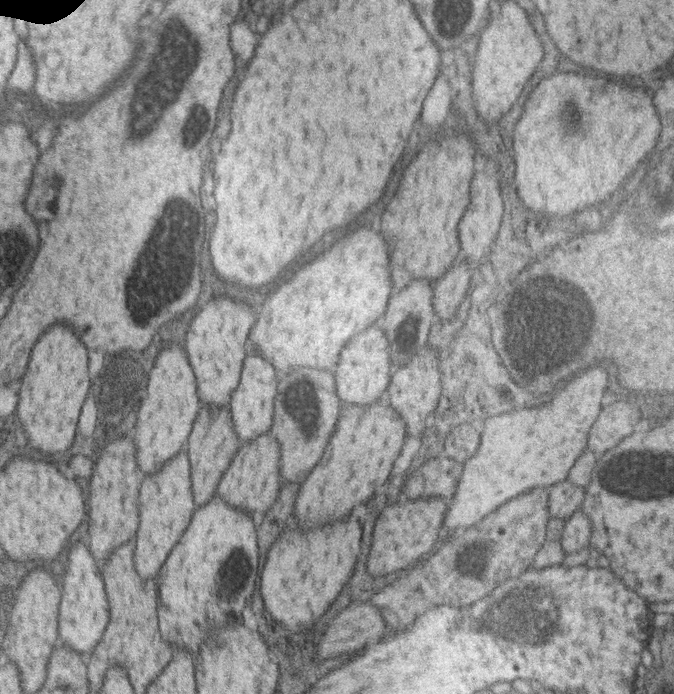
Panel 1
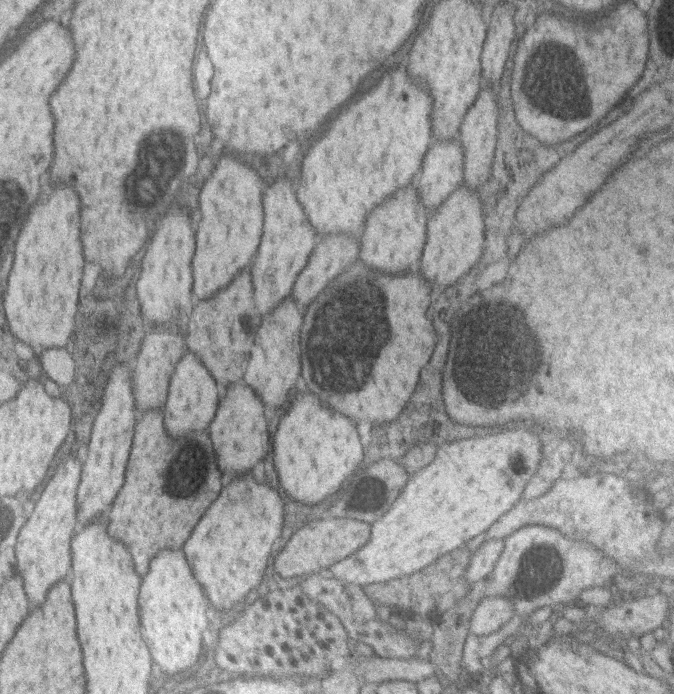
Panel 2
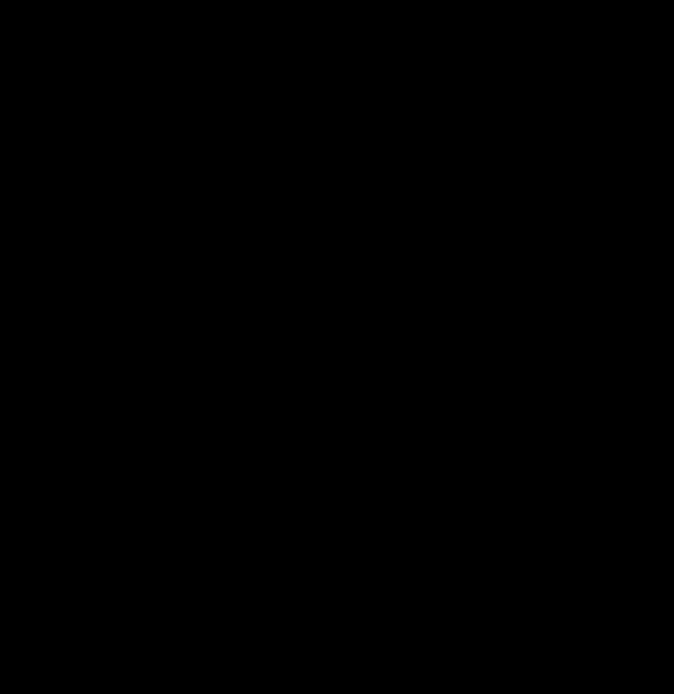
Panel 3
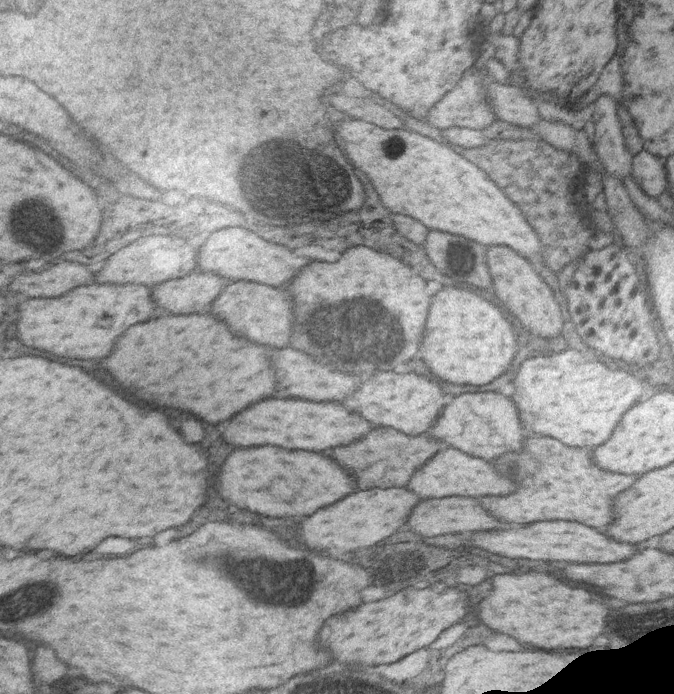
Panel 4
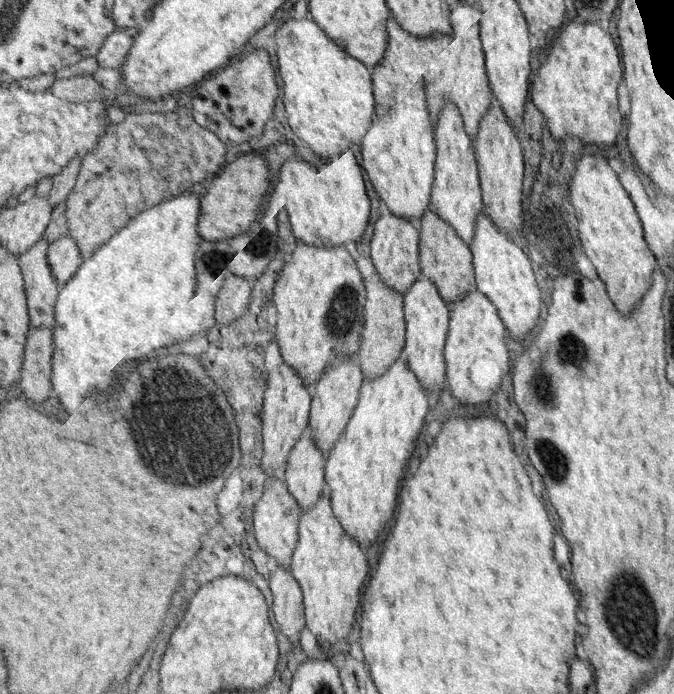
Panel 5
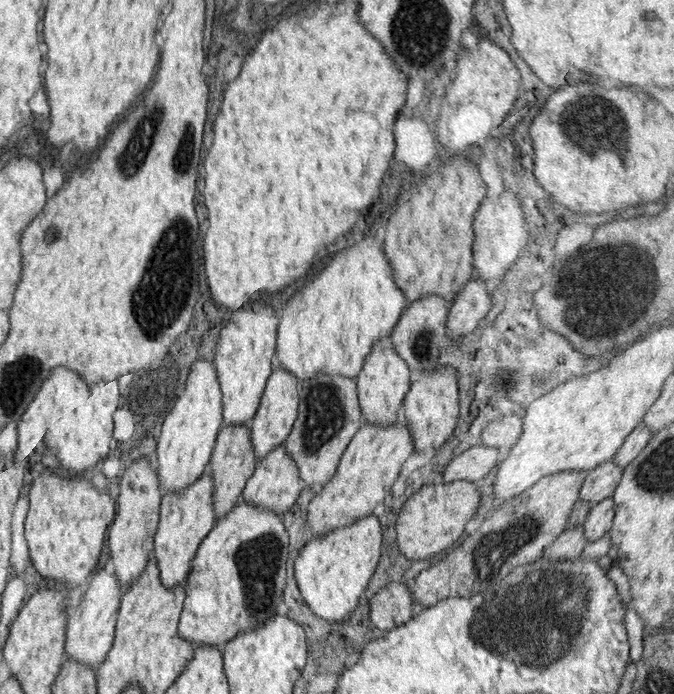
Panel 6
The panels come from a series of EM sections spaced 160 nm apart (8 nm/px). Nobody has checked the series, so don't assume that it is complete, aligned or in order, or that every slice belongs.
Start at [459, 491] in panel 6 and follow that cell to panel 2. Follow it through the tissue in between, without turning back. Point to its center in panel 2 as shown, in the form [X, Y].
[316, 547]

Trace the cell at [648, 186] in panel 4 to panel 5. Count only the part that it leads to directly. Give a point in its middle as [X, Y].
[111, 52]

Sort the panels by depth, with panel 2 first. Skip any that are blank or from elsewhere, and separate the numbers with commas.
2, 4, 5, 1, 6

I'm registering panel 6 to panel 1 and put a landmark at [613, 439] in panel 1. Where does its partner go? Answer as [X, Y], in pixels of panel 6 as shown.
[653, 422]

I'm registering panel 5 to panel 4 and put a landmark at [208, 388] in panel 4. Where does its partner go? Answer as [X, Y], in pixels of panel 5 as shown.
[394, 458]

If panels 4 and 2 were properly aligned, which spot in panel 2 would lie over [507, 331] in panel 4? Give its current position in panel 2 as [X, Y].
[310, 518]

